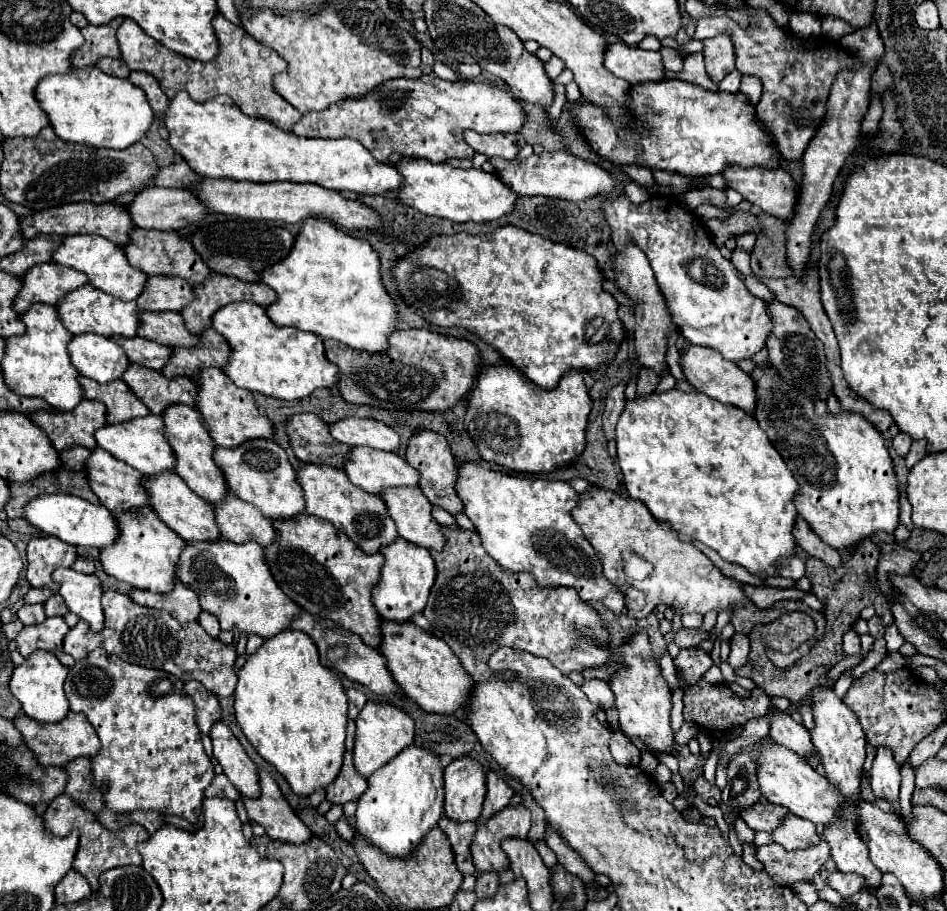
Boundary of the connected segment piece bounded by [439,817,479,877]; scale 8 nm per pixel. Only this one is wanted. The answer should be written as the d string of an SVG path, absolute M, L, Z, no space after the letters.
M441 819L439 827L445 831L445 835L451 841L453 853L455 853L455 861L457 867L463 875L473 875L479 877L479 871L475 869L475 865L471 863L471 841L475 837L477 825L475 823L453 823L449 819Z

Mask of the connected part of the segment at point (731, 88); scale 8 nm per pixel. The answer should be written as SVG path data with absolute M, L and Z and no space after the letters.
M733 69L721 83L719 83L719 89L721 91L729 91L729 93L735 93L739 91L739 83L741 83L741 71L739 69Z

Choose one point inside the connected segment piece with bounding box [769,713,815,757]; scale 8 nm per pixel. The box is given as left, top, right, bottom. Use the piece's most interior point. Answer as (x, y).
(792, 735)

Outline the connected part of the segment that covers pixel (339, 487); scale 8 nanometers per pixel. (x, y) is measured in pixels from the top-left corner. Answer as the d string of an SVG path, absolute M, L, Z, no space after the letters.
M303 465L297 475L305 491L305 503L307 503L305 513L333 523L363 553L375 555L399 537L393 519L387 515L387 505L383 503L383 499L365 493L361 487L353 485L343 469L335 469L329 465Z

